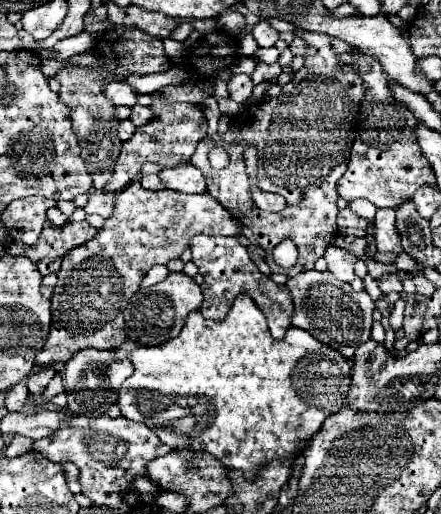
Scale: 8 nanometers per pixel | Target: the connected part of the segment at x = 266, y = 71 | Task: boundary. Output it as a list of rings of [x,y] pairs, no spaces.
[[[257,63],[257,69],[253,71],[251,81],[253,81],[255,85],[259,85],[259,83],[263,83],[263,81],[275,81],[281,73],[283,73],[283,69],[281,69],[279,63],[273,63],[273,65]]]

